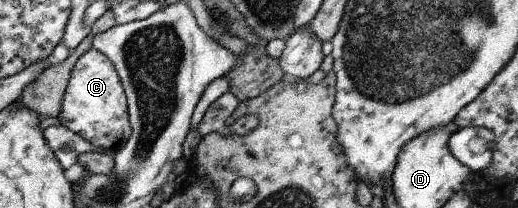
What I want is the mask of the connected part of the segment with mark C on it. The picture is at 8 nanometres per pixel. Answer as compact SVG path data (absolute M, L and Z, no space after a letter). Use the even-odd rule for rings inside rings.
M90 47L80 54L69 73L62 96L58 123L104 153L118 151L131 134L127 101L110 60Z

